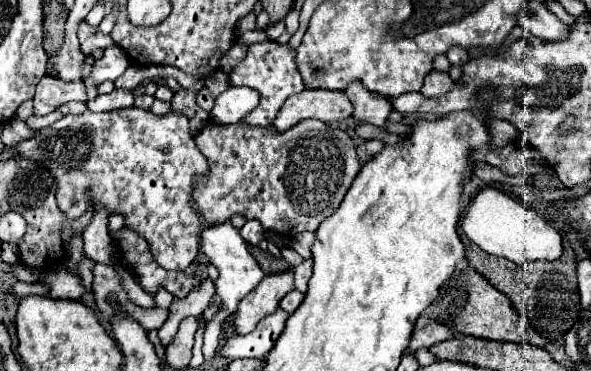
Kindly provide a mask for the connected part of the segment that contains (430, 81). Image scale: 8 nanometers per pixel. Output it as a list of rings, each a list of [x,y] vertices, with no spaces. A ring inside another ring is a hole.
[[[431,71],[425,81],[423,81],[423,87],[421,87],[421,95],[425,97],[439,97],[439,95],[445,95],[449,89],[453,87],[453,81],[447,73],[441,73],[441,71]]]

